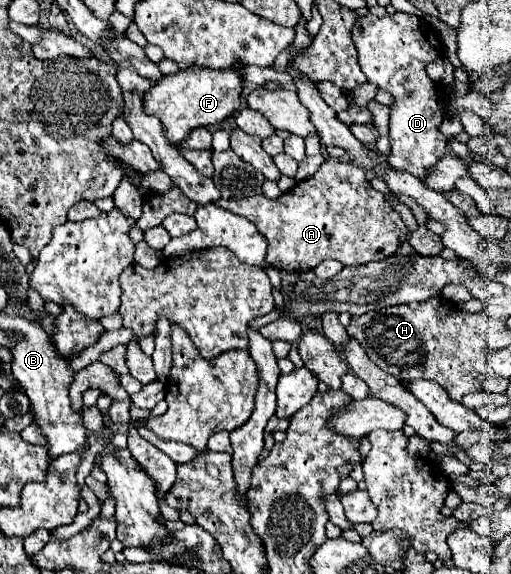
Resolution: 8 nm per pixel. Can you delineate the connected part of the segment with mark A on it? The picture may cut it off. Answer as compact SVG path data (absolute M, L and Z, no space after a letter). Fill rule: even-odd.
M336 158L326 160L312 178L298 182L274 200L260 194L242 200L220 198L214 204L248 218L268 242L266 262L286 272L308 272L326 258L334 258L344 266L384 260L408 240L404 220L386 198L370 186L366 172L354 162L340 162Z

